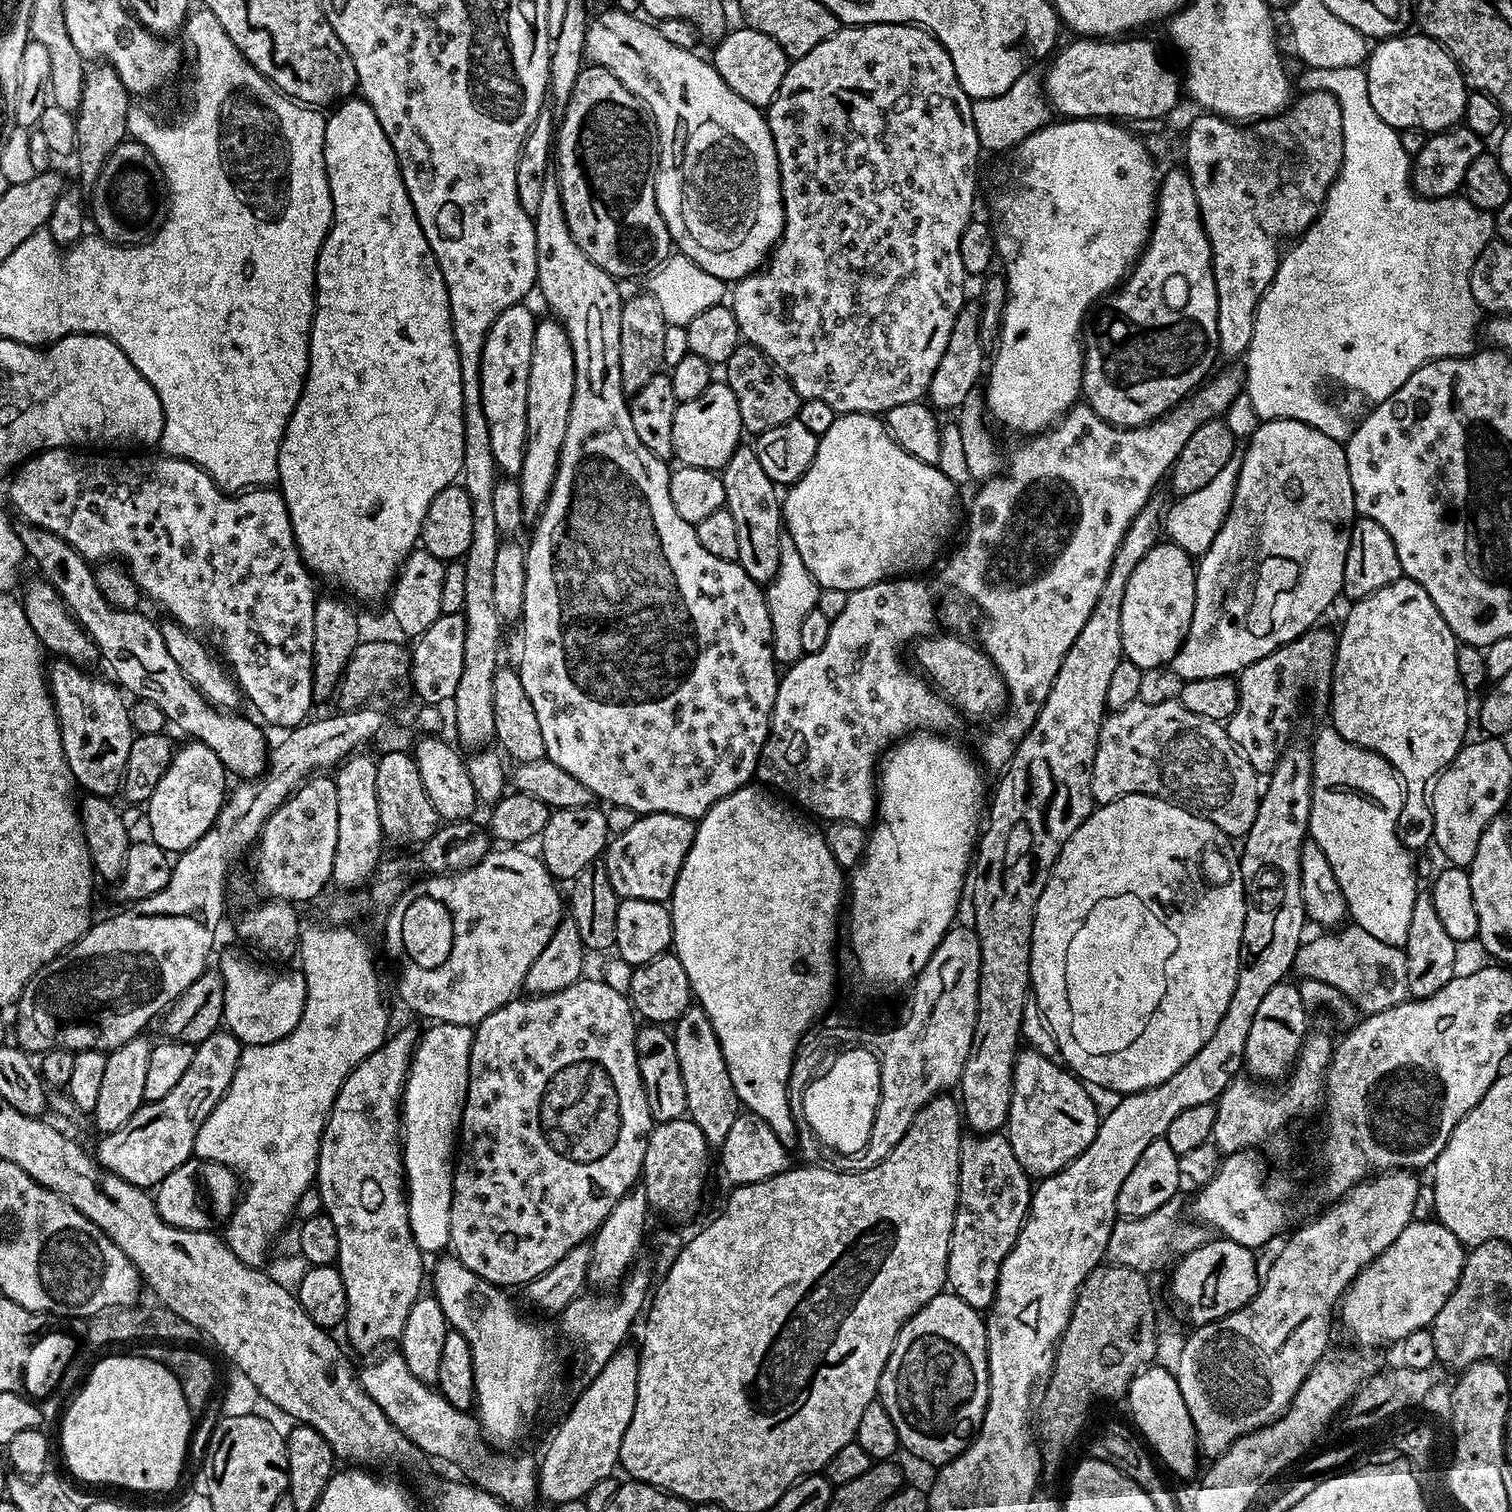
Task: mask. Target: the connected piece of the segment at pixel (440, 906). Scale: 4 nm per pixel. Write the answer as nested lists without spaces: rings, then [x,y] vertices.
[[[508,846],[500,851],[504,852],[489,851],[488,856],[482,858],[482,862],[464,872],[454,872],[447,876],[426,876],[422,880],[417,880],[402,893],[396,904],[387,909],[388,921],[384,924],[384,940],[388,943],[389,954],[396,959],[396,964],[400,967],[400,1000],[410,1011],[425,1016],[428,1022],[475,1026],[481,1024],[490,1014],[494,1014],[494,1010],[508,1003],[523,989],[526,974],[530,966],[534,966],[534,958],[542,954],[542,950],[556,933],[556,928],[565,915],[566,904],[565,901],[564,904],[560,901],[560,892],[556,889],[557,881],[546,870],[539,855],[532,853],[531,856],[530,853],[524,852],[528,850],[520,846]]]

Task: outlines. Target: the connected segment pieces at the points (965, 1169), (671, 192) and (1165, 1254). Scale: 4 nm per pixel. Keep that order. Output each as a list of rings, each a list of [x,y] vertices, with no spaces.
[[[1000,1132],[987,1134],[964,1134],[960,1137],[960,1196],[956,1200],[956,1217],[952,1227],[952,1237],[948,1247],[947,1287],[958,1298],[977,1310],[992,1307],[996,1296],[996,1283],[1000,1267],[1010,1254],[1018,1234],[1022,1230],[1028,1210],[1032,1206],[1033,1181],[1024,1167],[1014,1158],[1007,1135]]]
[[[615,6],[609,8],[609,12],[604,12],[601,16],[593,15],[589,19],[584,55],[595,67],[610,70],[610,74],[614,74],[614,78],[618,78],[618,82],[622,82],[622,86],[626,86],[630,90],[630,94],[634,94],[644,103],[651,115],[652,123],[655,124],[658,133],[656,201],[658,202],[658,210],[668,227],[668,233],[672,236],[673,245],[683,255],[698,262],[698,266],[702,266],[702,270],[710,270],[710,274],[714,274],[719,280],[725,282],[741,280],[742,277],[757,271],[767,261],[772,249],[776,247],[776,243],[780,241],[780,236],[784,233],[784,199],[780,189],[778,158],[765,113],[761,109],[755,108],[750,102],[746,102],[746,98],[734,94],[734,90],[730,90],[730,86],[726,86],[726,82],[718,74],[716,67],[705,57],[703,60],[702,57],[696,56],[695,51],[681,50],[679,46],[672,45],[667,38],[662,38],[659,27],[655,23],[649,22],[647,19],[644,19],[645,21],[639,20],[639,15],[622,12]]]
[[[1177,1194],[1170,1198],[1170,1202],[1162,1202],[1162,1206],[1154,1210],[1154,1214],[1117,1219],[1110,1234],[1107,1259],[1130,1270],[1153,1274],[1152,1272],[1158,1271],[1159,1268],[1167,1269],[1187,1252],[1194,1251],[1214,1238],[1213,1229],[1207,1224],[1193,1222],[1191,1219],[1184,1220],[1183,1212],[1186,1212],[1186,1200],[1184,1204],[1183,1195]]]

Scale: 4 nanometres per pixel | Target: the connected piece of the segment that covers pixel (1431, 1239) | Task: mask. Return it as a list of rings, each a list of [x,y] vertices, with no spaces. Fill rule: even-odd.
[[[1435,1219],[1413,1220],[1378,1258],[1354,1278],[1338,1305],[1338,1320],[1360,1344],[1372,1348],[1383,1340],[1399,1342],[1414,1330],[1428,1328],[1446,1298],[1458,1286],[1466,1246]]]

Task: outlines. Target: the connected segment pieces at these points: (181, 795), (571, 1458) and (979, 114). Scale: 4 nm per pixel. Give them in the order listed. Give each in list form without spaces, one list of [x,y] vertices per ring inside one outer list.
[[[195,742],[184,743],[188,744],[181,748],[179,745],[173,751],[170,766],[166,774],[158,778],[158,786],[154,786],[154,794],[150,794],[146,805],[148,828],[152,831],[150,839],[169,854],[179,854],[192,848],[194,842],[198,842],[198,838],[210,830],[224,805],[226,789],[229,787],[226,770],[210,746]]]
[[[620,1347],[606,1366],[594,1378],[587,1381],[584,1393],[572,1404],[572,1409],[564,1416],[564,1421],[556,1428],[556,1433],[544,1448],[544,1457],[538,1460],[538,1496],[541,1501],[549,1500],[553,1506],[574,1504],[583,1501],[584,1495],[594,1490],[597,1482],[609,1479],[612,1471],[617,1471],[622,1450],[622,1437],[630,1418],[634,1418],[634,1402],[638,1398],[638,1366],[640,1353],[635,1347]]]
[[[1029,70],[1023,72],[1022,75],[1014,82],[1014,86],[1010,86],[1010,90],[1006,90],[1006,94],[995,96],[989,100],[978,100],[972,105],[972,117],[974,118],[974,130],[978,130],[978,142],[981,149],[992,152],[1007,153],[1009,150],[1022,143],[1030,134],[1034,134],[1043,128],[1050,120],[1050,105],[1047,96],[1044,95],[1044,81],[1039,75],[1035,76],[1035,71]]]

